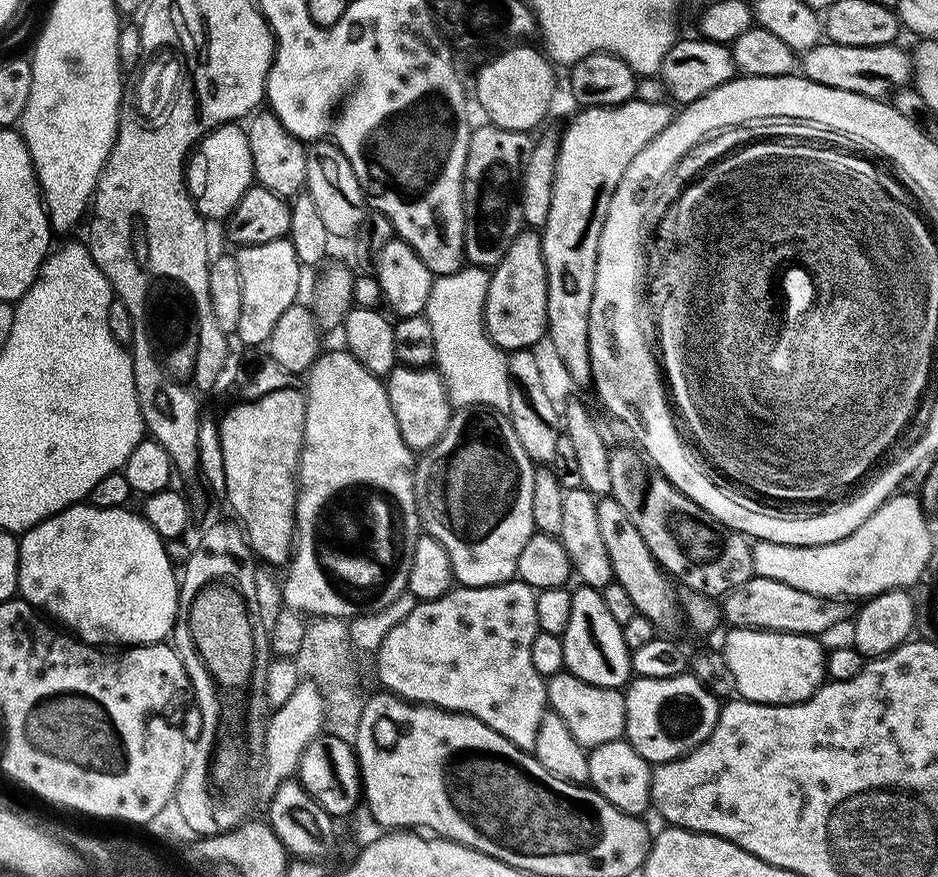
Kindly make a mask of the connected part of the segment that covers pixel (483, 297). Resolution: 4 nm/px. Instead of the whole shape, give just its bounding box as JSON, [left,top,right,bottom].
[425,266,512,415]

